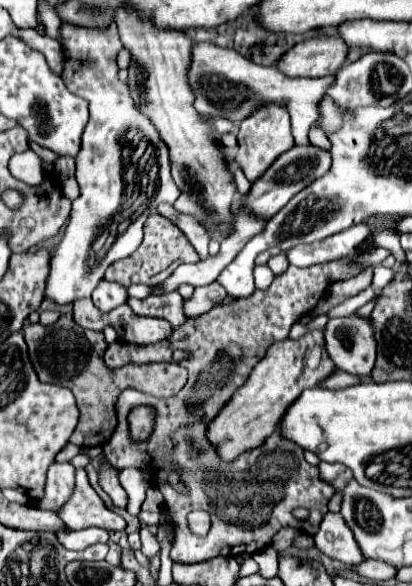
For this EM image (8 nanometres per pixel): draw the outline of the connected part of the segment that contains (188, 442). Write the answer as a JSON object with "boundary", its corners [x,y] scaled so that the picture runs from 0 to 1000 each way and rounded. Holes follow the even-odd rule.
{"boundary":[[[850,440],[767,451],[757,457],[704,454],[689,468],[665,474],[646,498],[621,495],[607,509],[583,509],[553,522],[529,522],[481,543],[461,543],[447,556],[417,567],[417,577],[379,590],[330,590],[291,580],[262,587],[252,604],[262,628],[291,628],[311,618],[417,618],[422,597],[451,597],[461,604],[461,611],[437,614],[461,642],[451,659],[427,676],[374,679],[320,662],[291,672],[282,686],[282,737],[248,761],[257,785],[277,799],[296,802],[311,795],[359,795],[374,805],[369,823],[393,836],[403,850],[403,867],[413,870],[422,887],[422,932],[481,935],[490,932],[490,925],[519,925],[519,939],[413,939],[417,959],[476,962],[515,956],[524,949],[617,945],[650,932],[660,915],[684,898],[714,898],[752,915],[762,915],[777,901],[777,891],[796,874],[796,853],[806,850],[811,836],[796,826],[777,823],[772,799],[752,795],[738,785],[738,768],[728,768],[728,761],[680,747],[675,741],[660,741],[631,765],[617,765],[602,775],[587,775],[568,788],[549,792],[524,778],[524,765],[495,747],[495,730],[500,720],[515,717],[524,703],[558,683],[558,676],[597,652],[607,631],[626,614],[641,611],[655,587],[694,580],[704,556],[772,519],[772,512],[806,481],[854,474],[874,464],[874,457],[845,457],[845,444]],[[340,689],[369,693],[379,700],[379,713],[364,747],[325,754],[316,744],[311,706]],[[417,795],[432,799],[437,816],[456,829],[456,846],[437,846],[422,833],[408,829],[403,812]],[[714,867],[743,867],[752,881],[743,887],[718,887],[709,881]],[[466,870],[500,870],[510,877],[515,898],[505,915],[485,918],[461,908],[451,881]]]}

